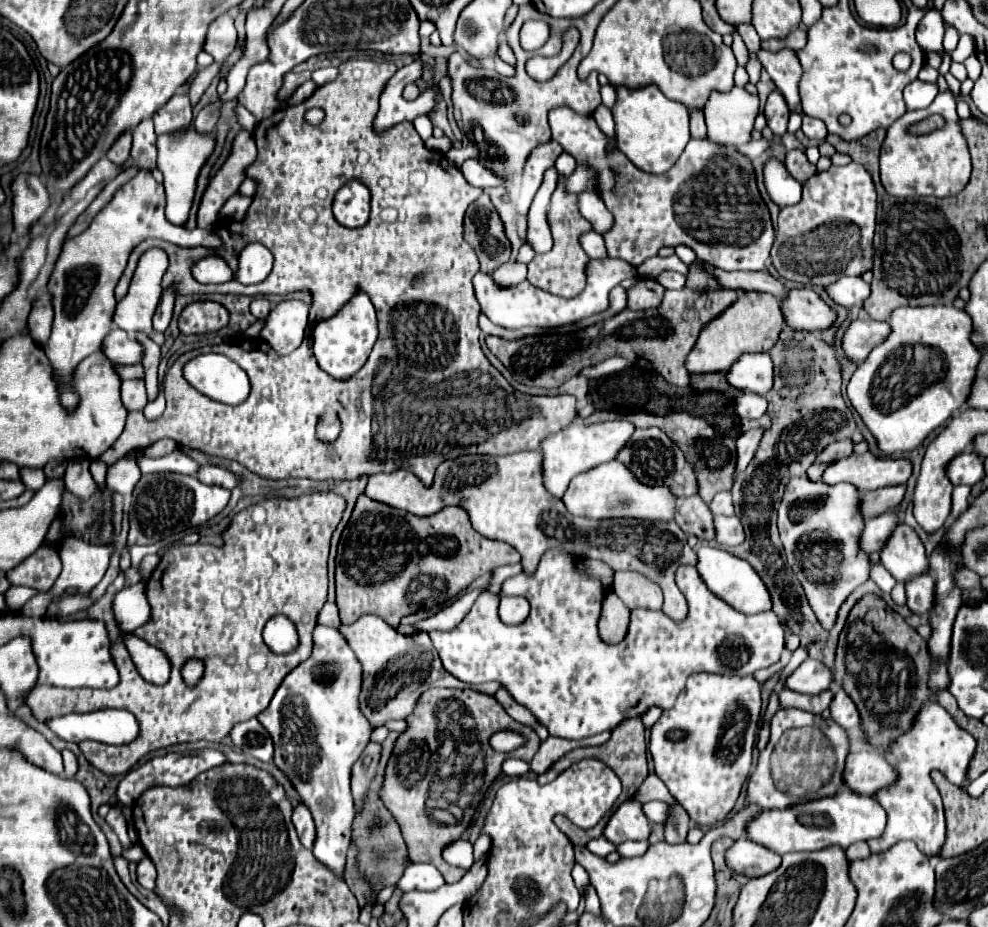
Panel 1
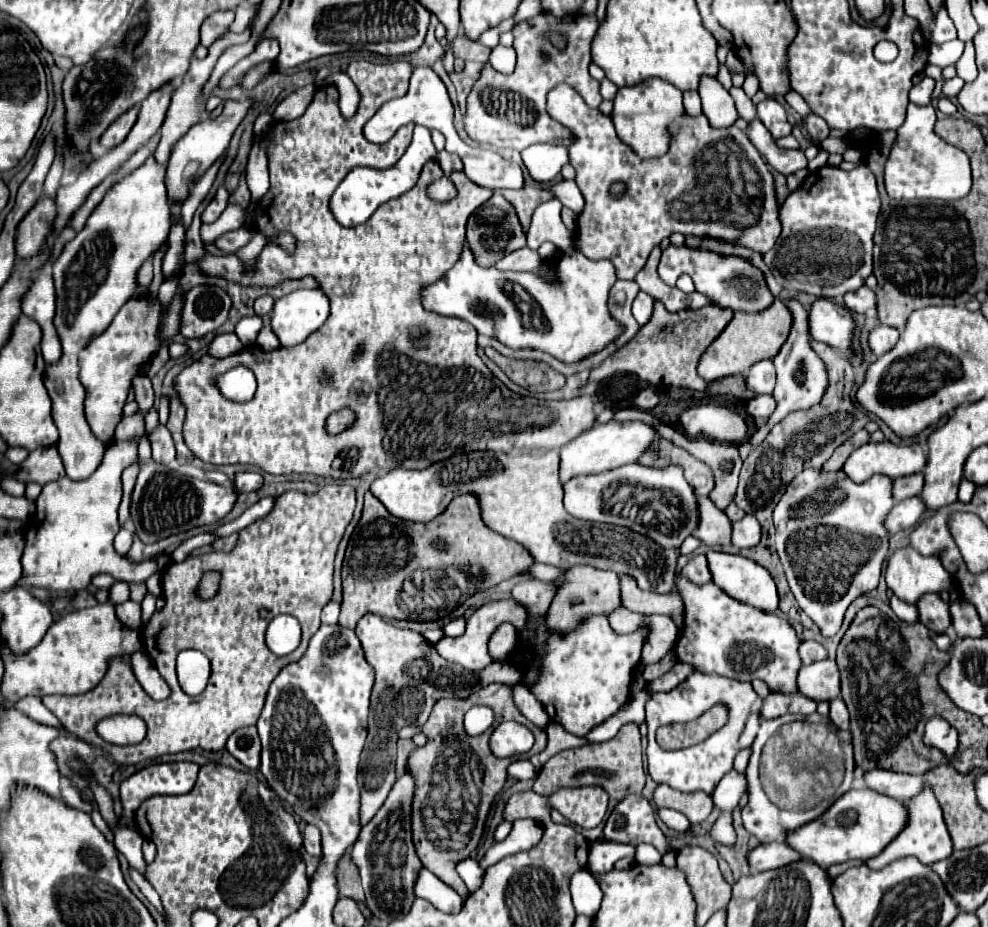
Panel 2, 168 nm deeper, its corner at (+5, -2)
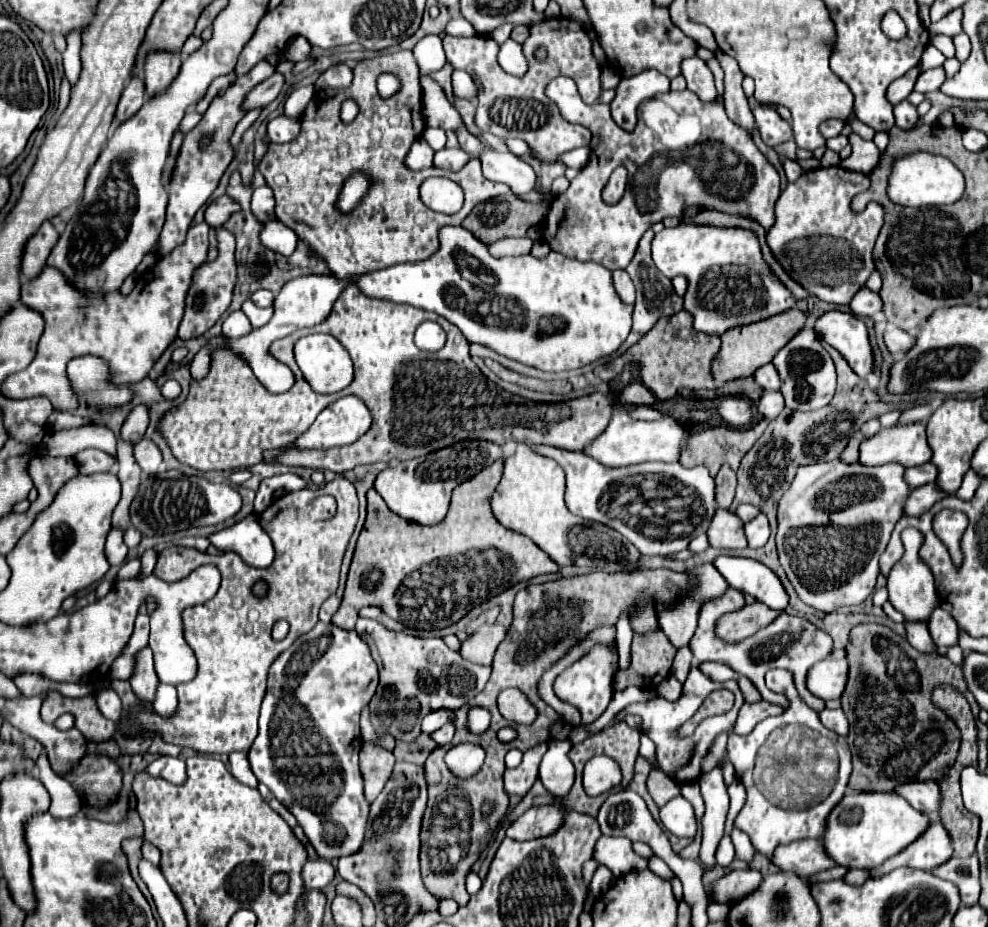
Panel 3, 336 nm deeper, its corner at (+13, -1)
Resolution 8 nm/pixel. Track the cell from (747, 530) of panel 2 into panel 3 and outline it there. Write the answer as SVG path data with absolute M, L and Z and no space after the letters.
M760 514L754 520L746 522L744 528L746 528L746 538L750 548L762 548L770 538L770 522L766 514Z

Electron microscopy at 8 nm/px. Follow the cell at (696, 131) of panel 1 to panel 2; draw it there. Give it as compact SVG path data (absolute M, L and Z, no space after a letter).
M684 93L684 109L690 113L690 117L698 117L700 111L700 95L698 93Z

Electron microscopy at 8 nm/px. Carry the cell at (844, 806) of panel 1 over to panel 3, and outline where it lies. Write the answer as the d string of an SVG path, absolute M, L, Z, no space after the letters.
M894 792L846 794L828 818L824 848L840 866L870 870L884 864L890 856L896 856L896 852L902 852L902 848L918 840L918 836L922 836L928 826L930 818L914 810L902 796Z

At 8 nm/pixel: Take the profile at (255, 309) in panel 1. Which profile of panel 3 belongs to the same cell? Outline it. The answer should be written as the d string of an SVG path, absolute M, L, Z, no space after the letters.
M256 290L250 298L252 298L252 302L254 302L256 306L260 306L260 308L272 306L272 302L274 302L274 294L272 294L270 290Z

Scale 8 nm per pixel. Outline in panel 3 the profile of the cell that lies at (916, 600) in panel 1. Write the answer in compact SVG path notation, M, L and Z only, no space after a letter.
M936 608L928 620L928 630L934 638L934 644L938 646L940 652L952 648L958 644L958 638L960 638L960 628L956 624L956 620L952 618L950 612L942 610L942 608Z

